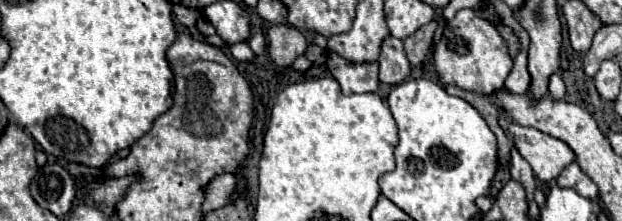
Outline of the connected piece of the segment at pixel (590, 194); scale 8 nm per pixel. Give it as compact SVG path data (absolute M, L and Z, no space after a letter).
M571 163L563 169L563 173L557 177L557 185L559 187L571 187L579 195L583 195L585 199L591 199L591 201L599 199L597 187L593 187L591 179L581 171L581 167L577 163Z

